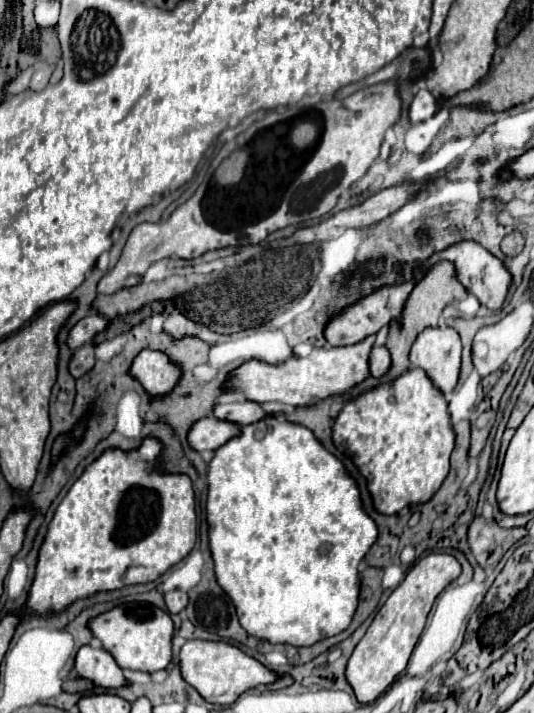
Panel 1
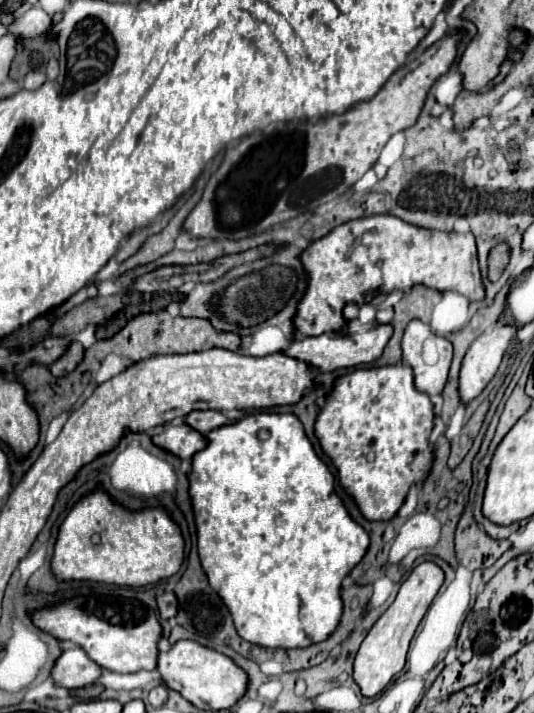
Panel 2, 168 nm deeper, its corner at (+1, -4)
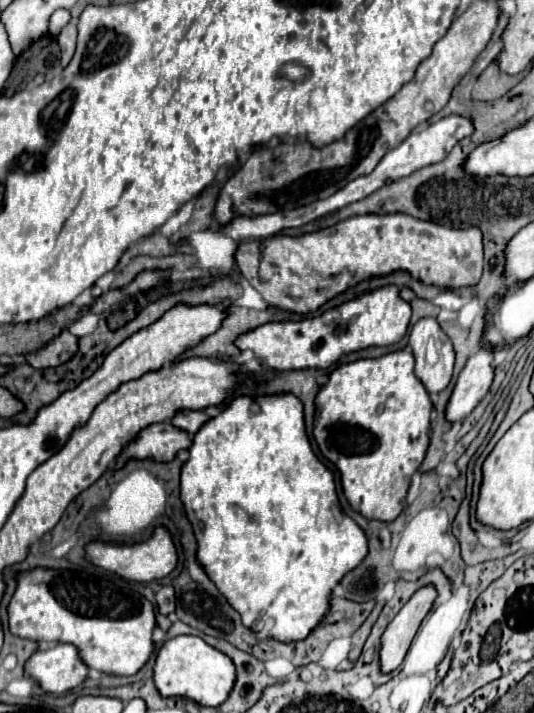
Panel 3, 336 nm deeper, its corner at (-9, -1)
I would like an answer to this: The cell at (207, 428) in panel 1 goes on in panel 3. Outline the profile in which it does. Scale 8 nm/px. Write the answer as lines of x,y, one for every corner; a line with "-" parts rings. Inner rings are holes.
170,422
152,424
122,450
114,466
120,468
128,458
154,458
160,462
170,462
180,450
188,450
190,446
192,436
186,430
180,430

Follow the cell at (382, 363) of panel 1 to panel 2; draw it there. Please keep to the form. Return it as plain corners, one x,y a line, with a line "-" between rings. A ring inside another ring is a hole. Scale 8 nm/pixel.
358,319
348,321
346,331
338,331
334,335
318,335
318,337
304,337
304,339
292,339
290,345
284,349
284,355
294,357
308,367
312,367
314,373
326,373
326,371
336,371
336,369
346,369
346,367
356,367
364,363
372,363
382,355
382,349
386,347
388,339
392,337
392,323
378,325
376,321
370,321
368,325
362,325

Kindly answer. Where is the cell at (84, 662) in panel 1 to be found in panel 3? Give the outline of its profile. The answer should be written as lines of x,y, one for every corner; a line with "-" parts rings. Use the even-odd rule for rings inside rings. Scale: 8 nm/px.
58,644
50,650
38,650
26,662
26,674
36,680
42,690
66,694
88,678
88,666
72,644

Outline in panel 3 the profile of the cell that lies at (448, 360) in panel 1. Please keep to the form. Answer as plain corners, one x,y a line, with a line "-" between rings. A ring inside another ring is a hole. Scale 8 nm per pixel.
422,318
410,330
410,348
416,358
416,376
430,394
442,392
452,378
454,346
436,318

